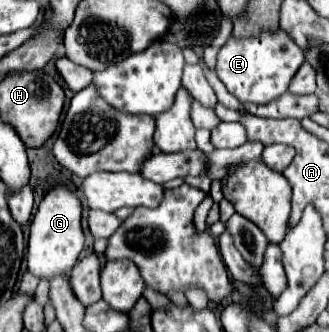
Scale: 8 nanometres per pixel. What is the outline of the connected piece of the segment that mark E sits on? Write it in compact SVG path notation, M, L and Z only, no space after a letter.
M262 33L254 39L228 39L228 43L218 51L216 75L226 85L226 89L238 101L268 103L286 93L290 77L298 71L304 61L304 51L284 33Z

